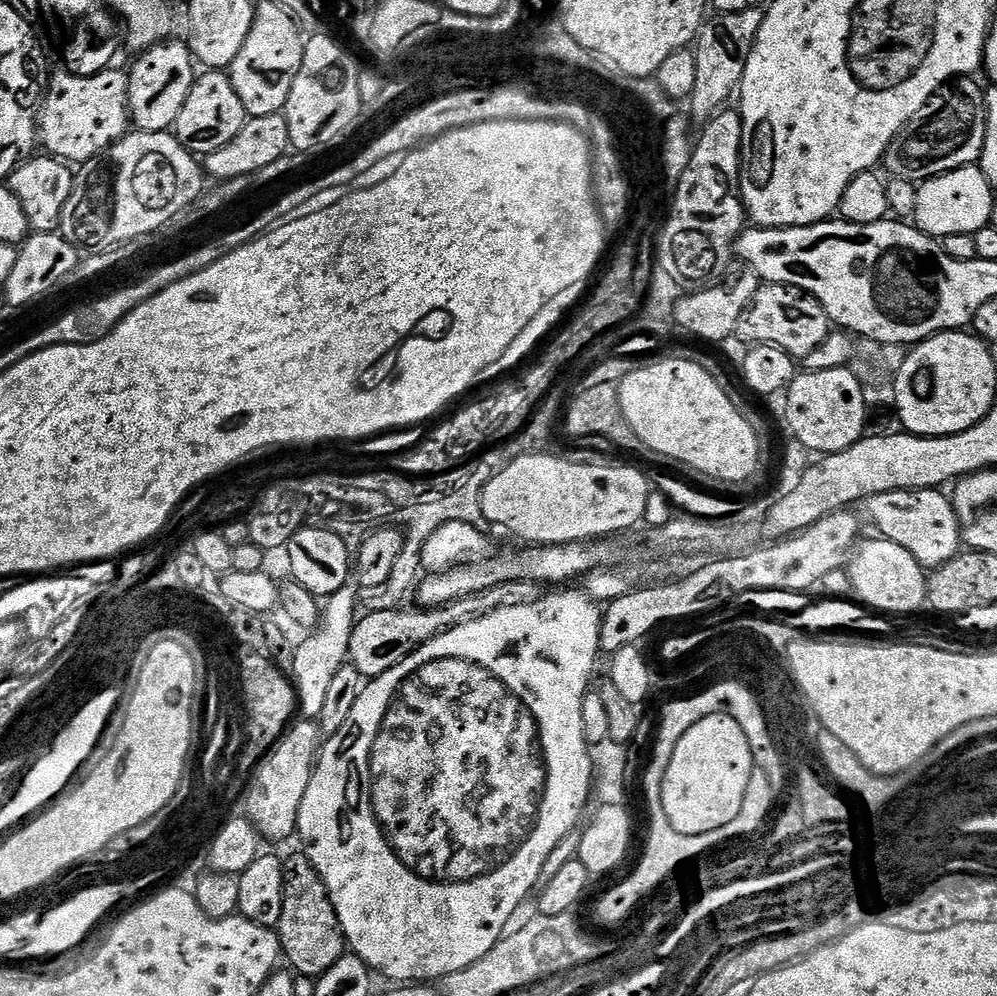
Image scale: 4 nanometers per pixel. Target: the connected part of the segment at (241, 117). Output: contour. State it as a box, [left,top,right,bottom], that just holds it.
[174,70,249,158]

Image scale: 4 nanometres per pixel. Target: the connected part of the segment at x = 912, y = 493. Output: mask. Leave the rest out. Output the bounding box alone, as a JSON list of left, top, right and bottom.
[858,488,962,570]

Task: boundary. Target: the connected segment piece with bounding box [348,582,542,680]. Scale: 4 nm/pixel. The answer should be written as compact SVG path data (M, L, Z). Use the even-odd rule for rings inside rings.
M506 582L502 586L494 586L490 590L484 590L445 604L441 608L415 608L416 610L399 608L365 613L352 628L348 660L354 664L364 679L376 679L382 674L390 672L414 649L425 644L430 638L436 637L438 633L444 633L445 630L464 624L468 620L490 614L502 606L529 604L539 600L541 595L541 585L534 582Z

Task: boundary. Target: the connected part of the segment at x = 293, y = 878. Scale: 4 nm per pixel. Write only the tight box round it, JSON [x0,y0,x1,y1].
[278,854,346,978]

